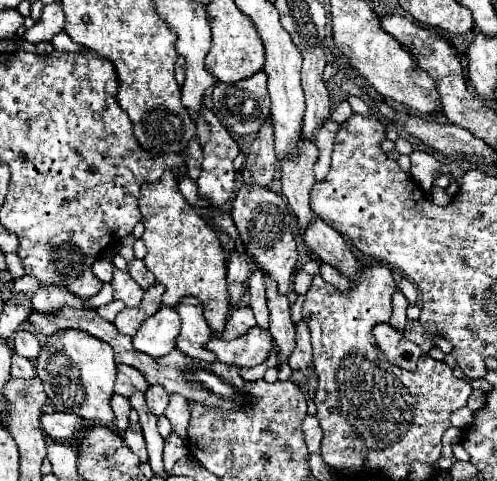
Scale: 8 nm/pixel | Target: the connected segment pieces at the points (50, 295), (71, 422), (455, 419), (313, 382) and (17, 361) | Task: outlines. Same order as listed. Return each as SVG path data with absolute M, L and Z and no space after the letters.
M40 286L32 296L32 304L38 312L56 312L64 306L84 308L82 298L70 294L64 286Z
M60 412L42 414L40 422L42 422L42 432L54 440L60 440L60 442L78 438L86 430L84 420L74 414L60 414Z
M464 406L464 408L460 408L460 410L454 410L454 414L450 414L452 426L456 426L456 428L460 428L460 430L468 428L468 426L472 424L472 418L474 418L474 412L472 412L468 406Z
M308 366L306 370L292 370L290 382L292 382L294 386L298 386L300 392L302 392L306 398L314 398L316 388L318 388L318 378L316 378L316 372L314 372L312 366Z
M18 354L12 356L12 376L14 378L24 378L24 380L30 380L36 376L36 370L34 370L34 364L26 358L20 358Z

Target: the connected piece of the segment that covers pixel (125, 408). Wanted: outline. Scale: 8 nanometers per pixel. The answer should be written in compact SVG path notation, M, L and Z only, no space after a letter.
M114 394L110 406L112 406L114 414L116 414L116 428L118 428L120 432L124 432L126 426L128 426L128 412L130 412L128 398L124 398L124 396L120 396L120 394Z

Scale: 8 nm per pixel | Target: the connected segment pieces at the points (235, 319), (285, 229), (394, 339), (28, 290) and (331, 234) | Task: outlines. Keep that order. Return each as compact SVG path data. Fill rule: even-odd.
M240 306L240 308L236 308L236 310L228 316L226 330L224 330L222 334L214 334L214 336L230 340L232 336L242 336L242 334L246 334L252 326L256 326L252 308L250 308L250 306Z
M242 186L232 202L230 214L248 254L258 262L260 270L264 270L272 280L278 282L280 294L288 294L292 288L292 274L298 262L298 246L296 216L288 214L288 204L284 202L284 198L272 192L270 188L246 190Z
M376 324L374 336L380 346L380 350L386 354L390 362L404 370L414 370L418 358L422 356L420 348L404 338L400 330L394 330L390 324Z
M22 276L22 278L18 278L18 280L14 282L12 294L26 294L26 296L30 298L32 292L34 292L34 288L38 288L38 286L40 286L40 282L34 280L32 276Z
M312 216L310 226L304 230L304 242L324 264L338 268L350 280L362 270L362 264L354 258L346 240L318 216Z

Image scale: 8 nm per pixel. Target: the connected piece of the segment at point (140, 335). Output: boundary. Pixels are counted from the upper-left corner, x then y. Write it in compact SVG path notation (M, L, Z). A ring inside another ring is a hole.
M162 306L154 316L142 322L134 334L134 348L148 356L160 358L176 346L180 334L180 316L174 308Z

